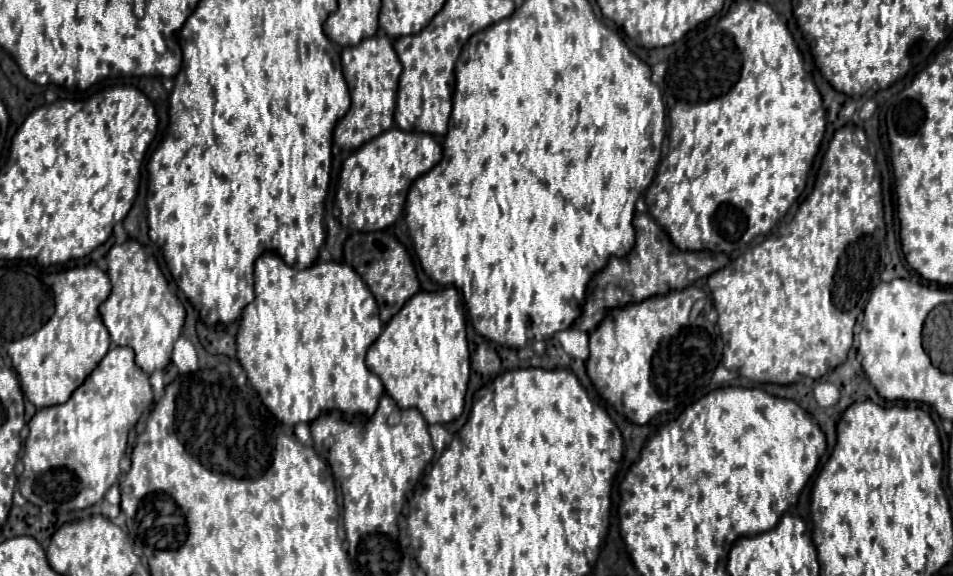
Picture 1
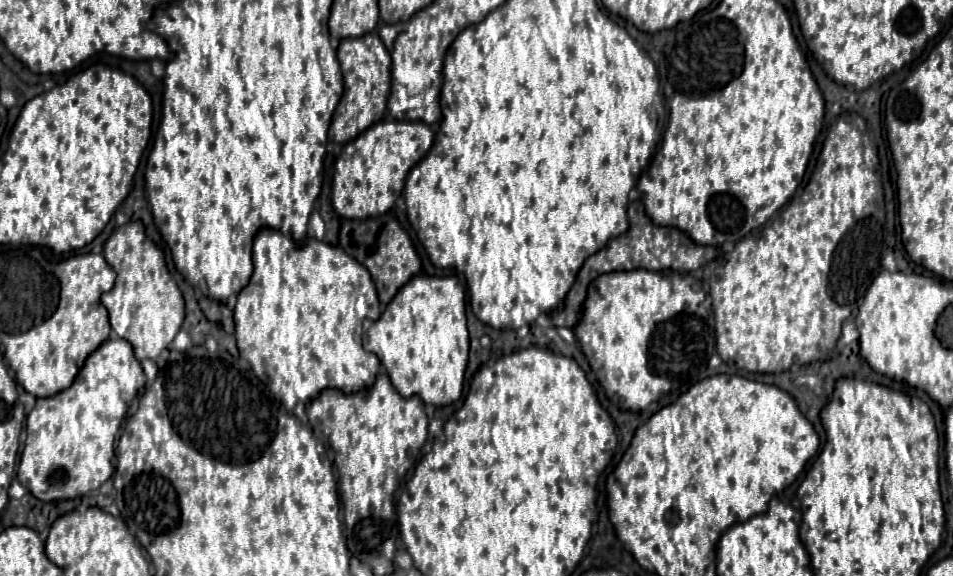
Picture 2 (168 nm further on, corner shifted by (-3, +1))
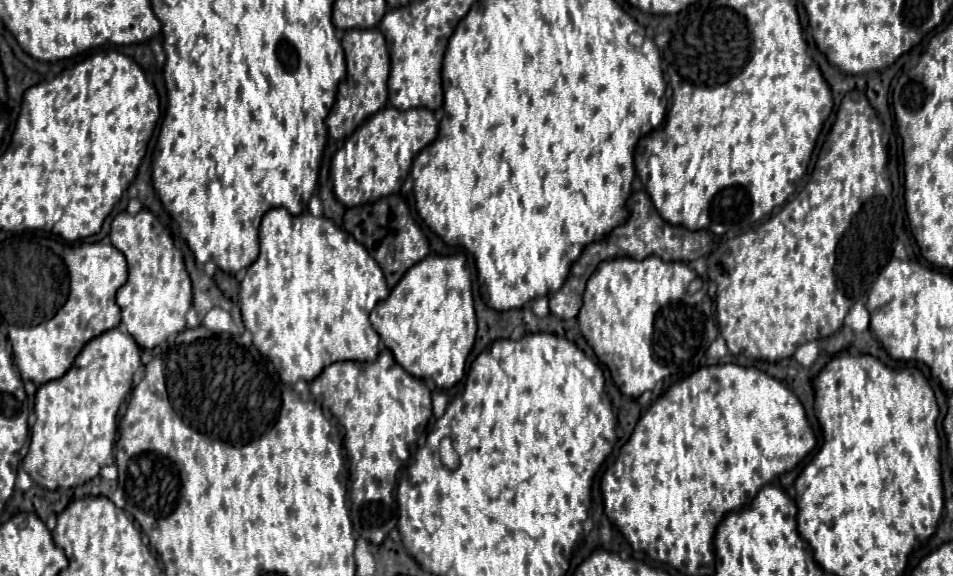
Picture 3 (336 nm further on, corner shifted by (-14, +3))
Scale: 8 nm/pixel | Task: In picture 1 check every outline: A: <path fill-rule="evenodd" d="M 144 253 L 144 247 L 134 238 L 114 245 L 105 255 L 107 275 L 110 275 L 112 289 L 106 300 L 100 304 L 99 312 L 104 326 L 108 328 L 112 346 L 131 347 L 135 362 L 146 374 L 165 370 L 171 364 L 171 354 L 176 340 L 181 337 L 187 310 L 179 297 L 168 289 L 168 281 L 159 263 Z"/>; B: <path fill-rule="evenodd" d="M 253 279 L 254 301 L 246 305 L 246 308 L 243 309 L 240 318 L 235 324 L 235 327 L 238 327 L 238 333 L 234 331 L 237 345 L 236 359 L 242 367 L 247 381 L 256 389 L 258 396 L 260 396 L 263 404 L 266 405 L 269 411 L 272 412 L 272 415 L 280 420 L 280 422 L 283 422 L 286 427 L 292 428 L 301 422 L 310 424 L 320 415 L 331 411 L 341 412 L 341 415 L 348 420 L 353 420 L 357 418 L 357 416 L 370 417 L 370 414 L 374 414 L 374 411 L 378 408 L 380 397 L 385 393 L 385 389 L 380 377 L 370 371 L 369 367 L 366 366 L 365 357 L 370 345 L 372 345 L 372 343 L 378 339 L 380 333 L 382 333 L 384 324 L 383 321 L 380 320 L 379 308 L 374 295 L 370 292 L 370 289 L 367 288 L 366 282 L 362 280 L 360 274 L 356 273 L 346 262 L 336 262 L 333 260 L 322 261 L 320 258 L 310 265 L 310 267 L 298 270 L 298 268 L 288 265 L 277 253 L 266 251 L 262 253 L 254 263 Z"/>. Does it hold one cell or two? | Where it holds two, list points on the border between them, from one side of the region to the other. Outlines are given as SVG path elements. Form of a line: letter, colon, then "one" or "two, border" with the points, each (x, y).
A: one
B: one

